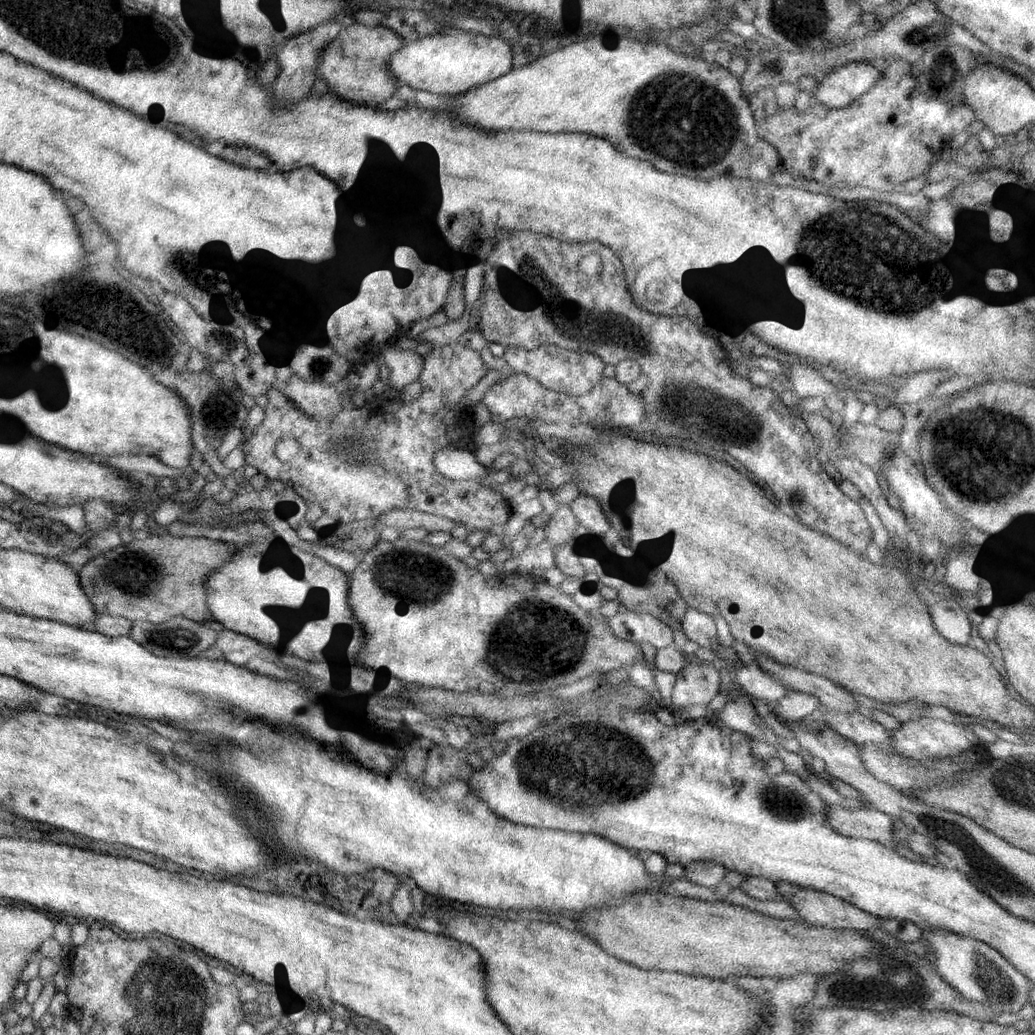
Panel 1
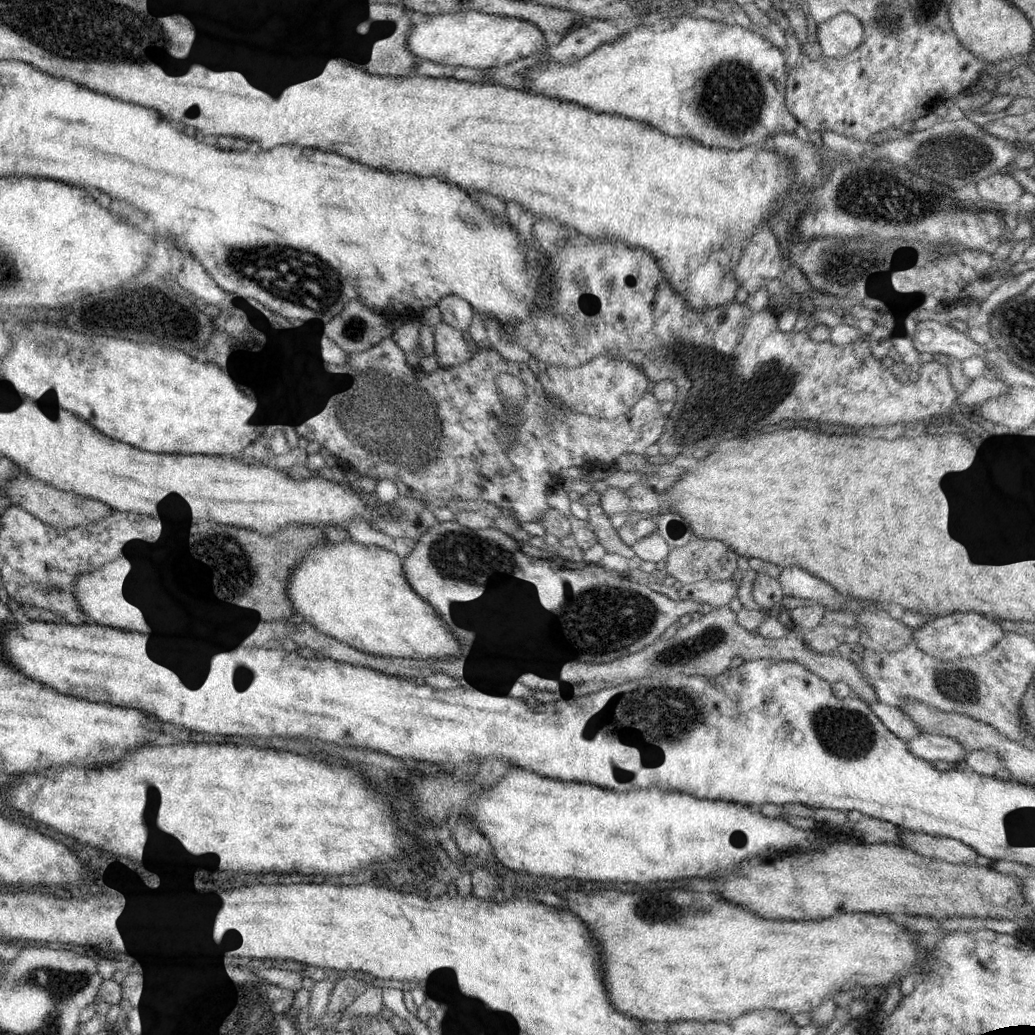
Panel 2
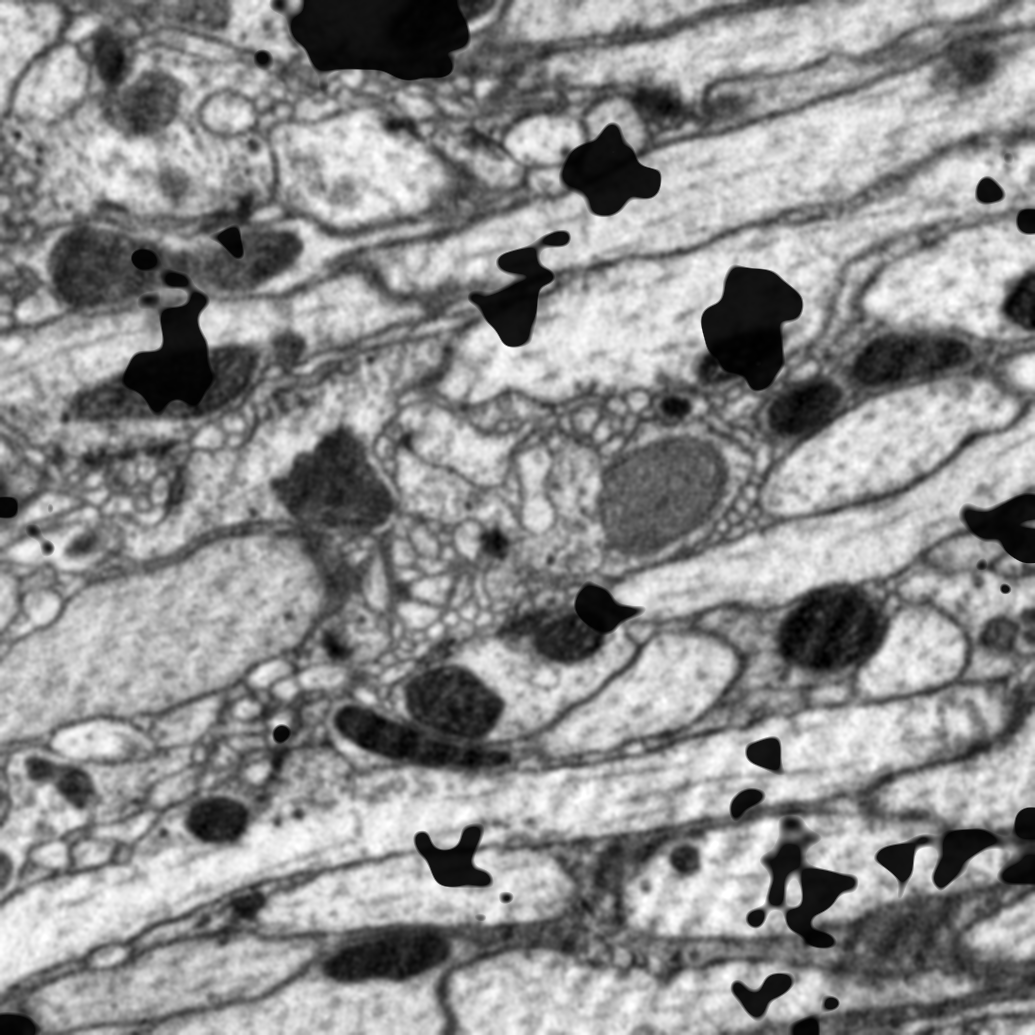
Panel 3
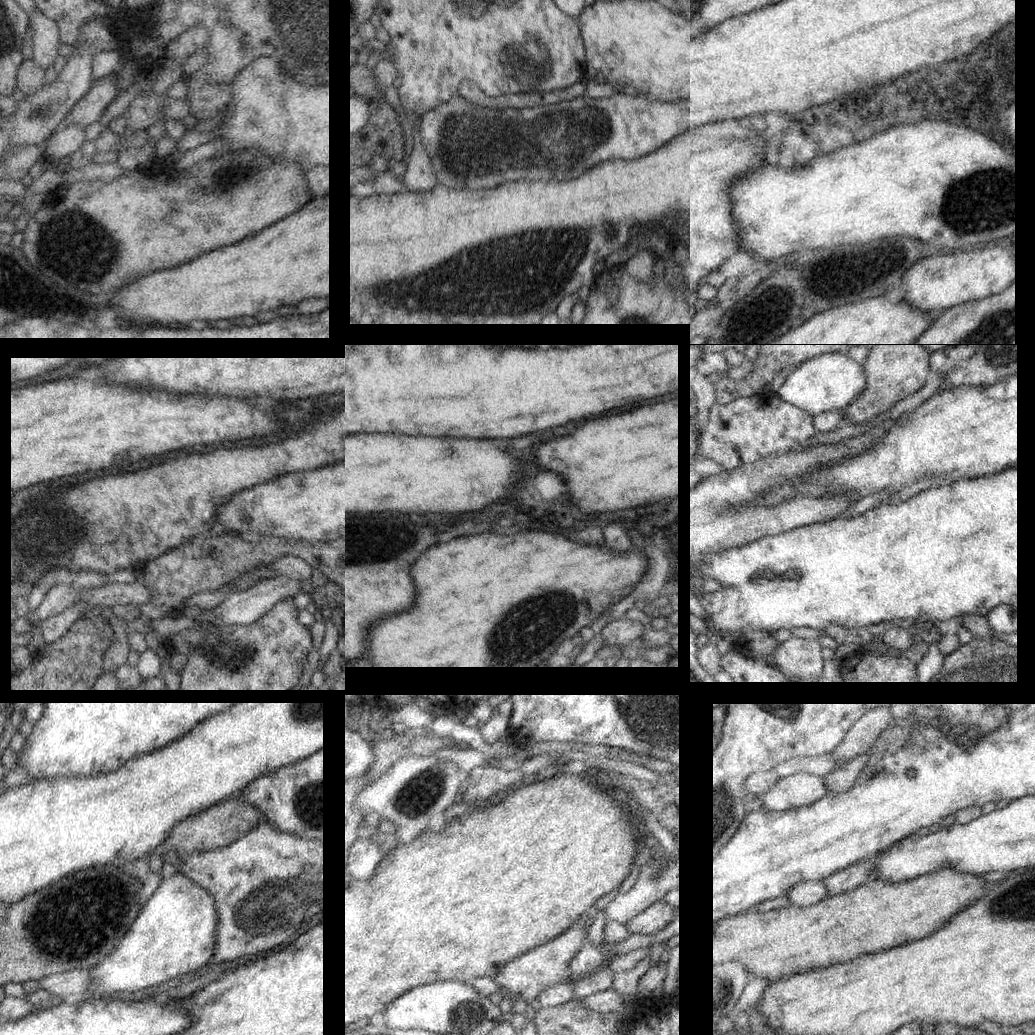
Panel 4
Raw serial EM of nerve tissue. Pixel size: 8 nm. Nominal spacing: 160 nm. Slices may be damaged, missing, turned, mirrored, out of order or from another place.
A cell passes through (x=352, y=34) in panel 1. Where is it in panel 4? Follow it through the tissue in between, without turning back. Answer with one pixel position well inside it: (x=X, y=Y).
(x=895, y=370)

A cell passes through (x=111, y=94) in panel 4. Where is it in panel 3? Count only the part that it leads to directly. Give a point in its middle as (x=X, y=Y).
(x=436, y=590)

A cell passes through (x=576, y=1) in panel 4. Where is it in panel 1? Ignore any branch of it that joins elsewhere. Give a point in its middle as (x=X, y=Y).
(x=839, y=89)

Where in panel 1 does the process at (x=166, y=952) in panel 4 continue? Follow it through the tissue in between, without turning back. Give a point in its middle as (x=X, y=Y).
(x=35, y=586)

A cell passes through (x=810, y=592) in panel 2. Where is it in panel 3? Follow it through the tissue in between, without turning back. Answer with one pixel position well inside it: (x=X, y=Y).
(x=269, y=671)

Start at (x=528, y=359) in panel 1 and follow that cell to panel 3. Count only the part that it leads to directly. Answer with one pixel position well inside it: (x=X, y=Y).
(x=435, y=434)

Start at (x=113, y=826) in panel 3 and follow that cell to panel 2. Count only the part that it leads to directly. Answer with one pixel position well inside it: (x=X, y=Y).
(x=902, y=726)

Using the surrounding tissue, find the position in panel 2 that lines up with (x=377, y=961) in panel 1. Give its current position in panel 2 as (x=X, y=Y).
(x=456, y=928)

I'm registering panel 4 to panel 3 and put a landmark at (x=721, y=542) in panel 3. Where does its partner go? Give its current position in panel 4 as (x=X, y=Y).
(x=2, y=798)

